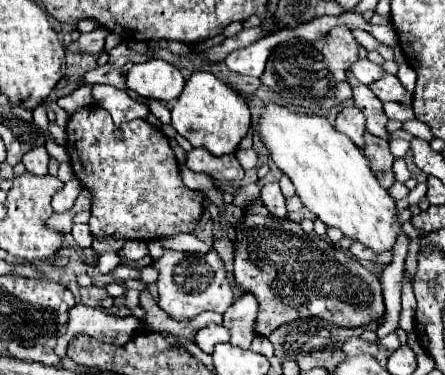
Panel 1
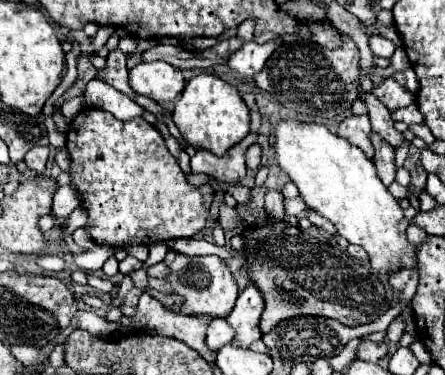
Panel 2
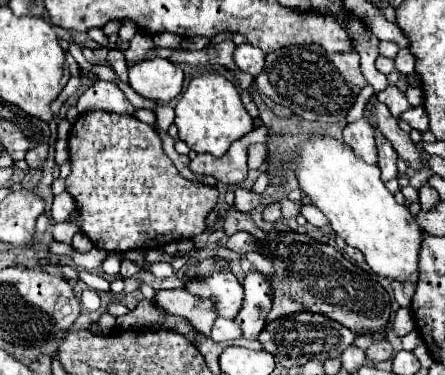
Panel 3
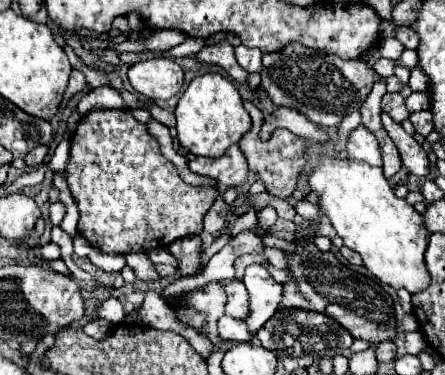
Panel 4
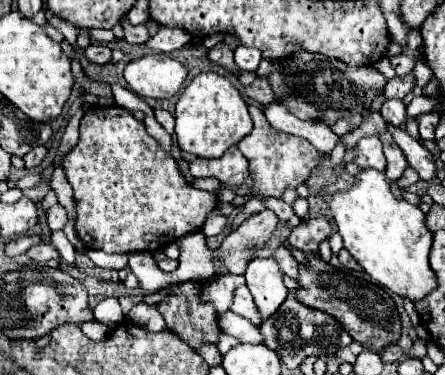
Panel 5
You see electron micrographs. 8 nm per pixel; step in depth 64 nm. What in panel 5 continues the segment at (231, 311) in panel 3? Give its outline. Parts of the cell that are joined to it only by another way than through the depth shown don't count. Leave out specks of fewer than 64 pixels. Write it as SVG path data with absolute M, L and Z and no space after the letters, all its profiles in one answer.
M240 286L240 288L234 292L234 304L232 304L230 310L236 312L236 314L240 314L240 316L244 316L244 318L248 318L248 320L254 322L256 326L262 324L260 312L258 312L258 308L256 308L256 304L254 304L254 300L252 300L252 294L250 294L250 290L248 290L246 286Z

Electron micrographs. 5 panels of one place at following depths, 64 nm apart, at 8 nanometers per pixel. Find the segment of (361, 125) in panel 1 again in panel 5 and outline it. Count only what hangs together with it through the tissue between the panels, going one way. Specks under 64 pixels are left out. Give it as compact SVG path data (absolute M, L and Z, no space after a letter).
M366 136L356 144L358 150L358 158L354 160L354 164L358 164L360 168L374 168L384 172L386 170L386 158L382 152L382 142L378 136Z

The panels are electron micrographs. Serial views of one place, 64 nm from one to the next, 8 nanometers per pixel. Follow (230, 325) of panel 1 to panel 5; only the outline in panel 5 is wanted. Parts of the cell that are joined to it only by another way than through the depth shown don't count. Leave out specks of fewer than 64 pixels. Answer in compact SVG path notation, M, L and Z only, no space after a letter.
M274 256L254 258L246 270L246 286L254 296L262 320L270 318L288 296L284 286L284 272L280 270Z

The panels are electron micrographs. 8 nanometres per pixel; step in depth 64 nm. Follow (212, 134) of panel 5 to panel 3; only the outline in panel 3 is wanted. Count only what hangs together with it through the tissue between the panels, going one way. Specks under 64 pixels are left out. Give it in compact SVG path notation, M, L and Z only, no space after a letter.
M202 74L188 84L176 104L174 124L178 126L178 138L186 142L190 150L194 150L196 154L206 152L212 156L224 156L232 142L240 140L254 128L250 114L242 106L238 90L220 74Z

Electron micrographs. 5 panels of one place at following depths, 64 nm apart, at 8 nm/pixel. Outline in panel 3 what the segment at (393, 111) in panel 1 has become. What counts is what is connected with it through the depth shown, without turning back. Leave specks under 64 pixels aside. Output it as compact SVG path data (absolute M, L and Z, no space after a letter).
M410 108L410 110L406 110L402 120L406 120L414 130L420 130L420 132L428 130L428 114L424 112L424 108Z

